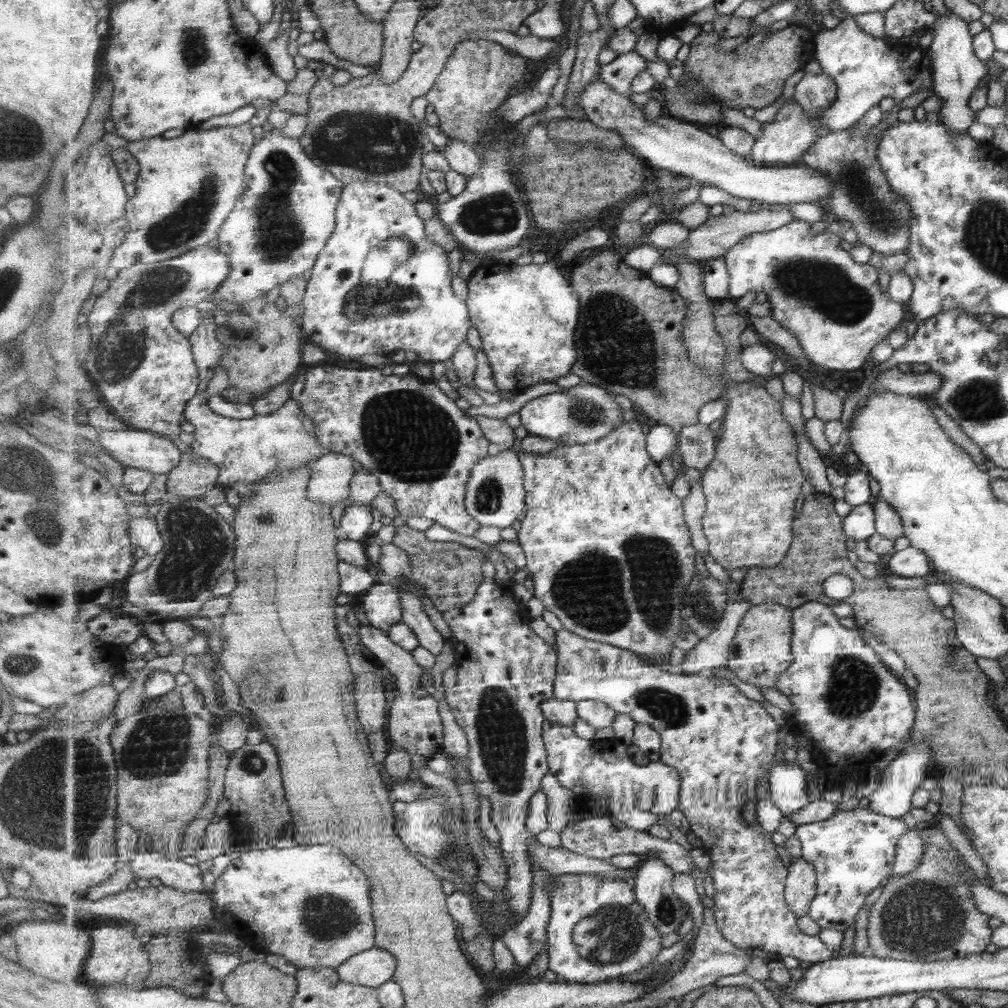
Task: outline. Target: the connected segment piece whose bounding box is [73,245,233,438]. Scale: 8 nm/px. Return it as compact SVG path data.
M205 245L196 248L193 251L187 252L183 256L163 260L161 262L153 263L139 263L135 266L125 268L117 273L117 277L109 282L107 285L102 285L97 292L97 301L94 305L94 311L84 321L91 328L93 333L92 349L89 353L83 353L81 356L74 357L74 363L77 367L78 373L85 381L86 395L88 398L96 399L105 404L112 412L121 417L129 426L136 430L143 430L153 432L163 437L178 437L181 434L181 423L186 420L184 410L187 408L189 401L196 395L195 392L199 390L200 373L197 370L196 359L192 351L192 344L190 337L186 337L172 323L175 311L181 310L183 307L195 307L203 300L209 300L221 288L221 285L231 276L233 272L233 265L230 256L227 256L218 246Z

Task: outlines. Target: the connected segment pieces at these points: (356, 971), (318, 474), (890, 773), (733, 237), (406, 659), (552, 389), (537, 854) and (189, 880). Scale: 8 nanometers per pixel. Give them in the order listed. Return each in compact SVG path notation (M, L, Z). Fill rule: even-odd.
M372 945L369 951L345 961L338 968L344 982L380 988L396 975L398 960L391 952Z
M325 452L321 459L313 463L313 478L308 484L309 500L327 507L337 506L337 504L349 501L355 476L355 464L353 464L352 457Z
M921 741L900 749L898 755L883 768L877 792L867 796L861 802L861 808L869 808L871 812L899 819L912 807L909 801L913 792L919 788L919 784L926 777L925 770L927 770L927 764L929 764L931 756L932 750L927 741Z
M770 205L766 209L759 209L757 211L735 211L729 214L722 213L720 216L709 218L708 221L699 226L697 229L691 229L691 234L687 238L686 243L682 248L675 247L662 250L666 258L666 262L672 262L676 254L684 253L684 257L688 260L705 262L714 259L719 255L726 255L726 252L733 248L741 239L761 232L769 232L781 228L781 226L788 225L796 219L794 212L790 205Z
M359 625L357 629L357 637L365 646L372 652L373 658L382 662L394 676L395 683L399 692L409 692L412 690L421 689L421 674L423 674L423 667L414 659L414 654L405 650L402 646L395 644L387 632L380 628L369 625Z
M541 382L541 384L535 384L529 388L524 388L520 392L517 392L516 396L512 399L490 399L485 401L481 406L468 406L463 411L469 417L475 417L477 415L489 416L489 418L504 419L509 414L517 414L524 404L531 399L543 396L547 393L556 393L560 391L567 391L558 386L554 382Z
M533 841L528 845L528 853L532 862L536 862L540 868L549 874L559 877L565 874L609 876L609 878L621 881L633 881L638 870L619 869L608 864L608 859L599 859L567 850L563 847L549 847Z
M148 853L132 859L131 869L137 878L157 878L162 885L181 891L202 891L201 872L196 864L186 864L181 858L168 859L161 853Z

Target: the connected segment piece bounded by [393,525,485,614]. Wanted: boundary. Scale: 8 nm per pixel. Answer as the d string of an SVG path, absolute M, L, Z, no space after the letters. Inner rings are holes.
M407 525L398 527L393 543L411 557L413 571L406 579L413 584L424 586L426 595L442 614L471 603L475 599L477 589L485 582L483 573L485 559L478 549L451 541L437 544L434 540L429 540L425 531L414 530Z

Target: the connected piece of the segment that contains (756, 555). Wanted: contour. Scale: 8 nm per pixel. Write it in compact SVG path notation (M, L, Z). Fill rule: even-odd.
M729 380L724 392L727 401L727 412L721 421L724 431L718 438L715 460L701 475L703 493L707 497L707 512L702 523L710 542L710 556L729 573L743 567L774 568L786 558L795 538L793 520L806 480L801 469L796 430L785 418L783 402L775 400L763 385Z

